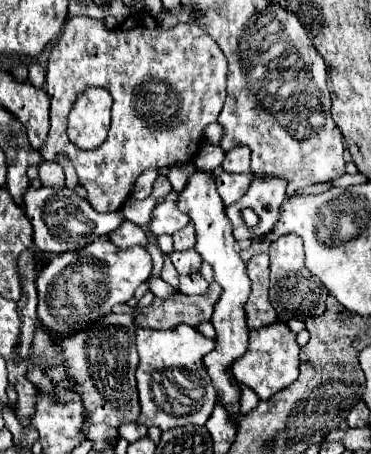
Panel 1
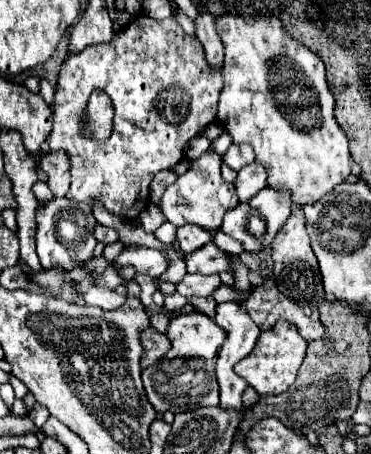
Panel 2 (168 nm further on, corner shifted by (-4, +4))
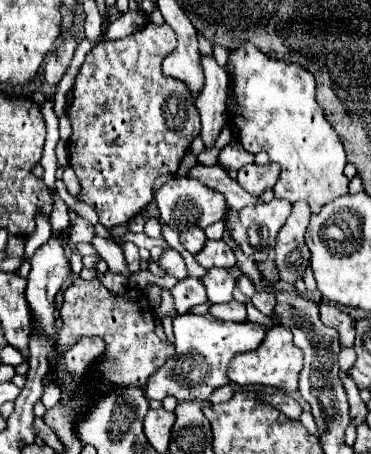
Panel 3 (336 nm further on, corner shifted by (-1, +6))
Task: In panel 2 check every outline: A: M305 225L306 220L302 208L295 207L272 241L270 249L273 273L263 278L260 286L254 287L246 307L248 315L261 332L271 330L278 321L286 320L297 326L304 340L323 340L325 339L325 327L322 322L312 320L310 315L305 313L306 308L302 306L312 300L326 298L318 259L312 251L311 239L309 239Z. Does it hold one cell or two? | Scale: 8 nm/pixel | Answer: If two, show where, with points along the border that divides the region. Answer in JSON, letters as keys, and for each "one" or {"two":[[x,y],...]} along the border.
{"A":{"two":[[272,274],[277,287],[289,299],[302,304]]}}

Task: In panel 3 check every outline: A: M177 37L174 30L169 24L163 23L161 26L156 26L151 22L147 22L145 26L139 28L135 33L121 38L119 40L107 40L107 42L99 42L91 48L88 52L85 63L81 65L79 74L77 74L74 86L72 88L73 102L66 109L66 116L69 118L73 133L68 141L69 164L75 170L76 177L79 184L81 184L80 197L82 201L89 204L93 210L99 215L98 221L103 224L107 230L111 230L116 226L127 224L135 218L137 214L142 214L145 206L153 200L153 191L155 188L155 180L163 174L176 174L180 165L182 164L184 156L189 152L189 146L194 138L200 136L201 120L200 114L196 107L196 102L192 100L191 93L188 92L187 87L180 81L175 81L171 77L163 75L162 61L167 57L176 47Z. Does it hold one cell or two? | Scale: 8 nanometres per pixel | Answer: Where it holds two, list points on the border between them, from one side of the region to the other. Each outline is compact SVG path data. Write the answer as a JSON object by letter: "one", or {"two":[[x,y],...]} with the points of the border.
{"A":"one"}

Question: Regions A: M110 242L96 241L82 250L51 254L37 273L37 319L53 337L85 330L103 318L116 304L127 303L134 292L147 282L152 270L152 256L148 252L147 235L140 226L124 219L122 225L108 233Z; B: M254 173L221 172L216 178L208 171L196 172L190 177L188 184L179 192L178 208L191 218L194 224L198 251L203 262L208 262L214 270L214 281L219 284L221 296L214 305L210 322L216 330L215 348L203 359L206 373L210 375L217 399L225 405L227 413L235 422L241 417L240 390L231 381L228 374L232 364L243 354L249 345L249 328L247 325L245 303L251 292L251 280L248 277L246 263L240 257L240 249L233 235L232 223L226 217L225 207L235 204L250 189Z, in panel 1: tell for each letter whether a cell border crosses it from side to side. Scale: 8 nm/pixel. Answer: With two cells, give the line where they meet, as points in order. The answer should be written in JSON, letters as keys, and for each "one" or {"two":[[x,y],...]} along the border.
{"A":{"two":[[110,242],[120,248],[128,248],[131,245],[137,244],[145,246]]},"B":{"two":[[214,178],[217,194],[225,206]]}}

